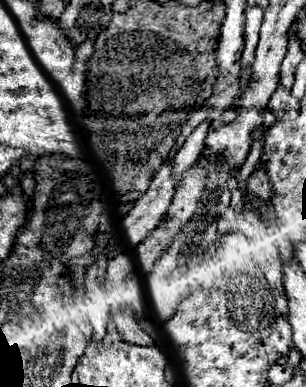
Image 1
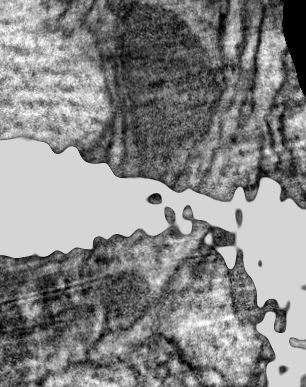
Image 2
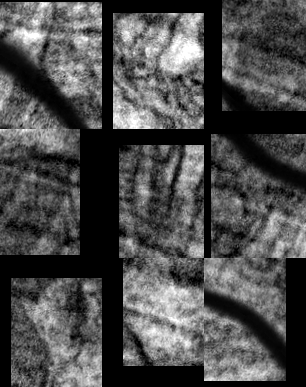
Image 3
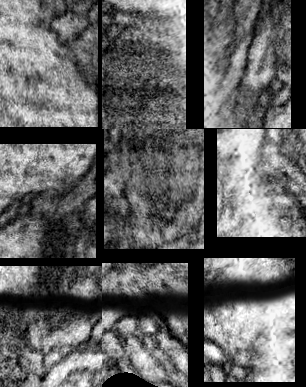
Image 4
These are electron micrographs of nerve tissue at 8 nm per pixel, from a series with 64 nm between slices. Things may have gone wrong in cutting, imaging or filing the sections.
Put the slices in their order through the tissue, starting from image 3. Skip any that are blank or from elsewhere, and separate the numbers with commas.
3, 1, 2, 4

